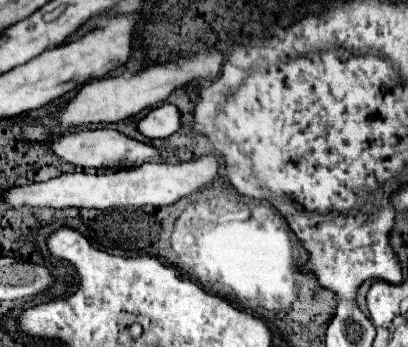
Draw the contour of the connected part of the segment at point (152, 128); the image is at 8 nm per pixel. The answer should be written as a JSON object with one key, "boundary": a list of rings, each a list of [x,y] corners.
{"boundary":[[[173,104],[153,108],[141,122],[139,132],[147,138],[167,138],[181,128],[181,112]]]}

